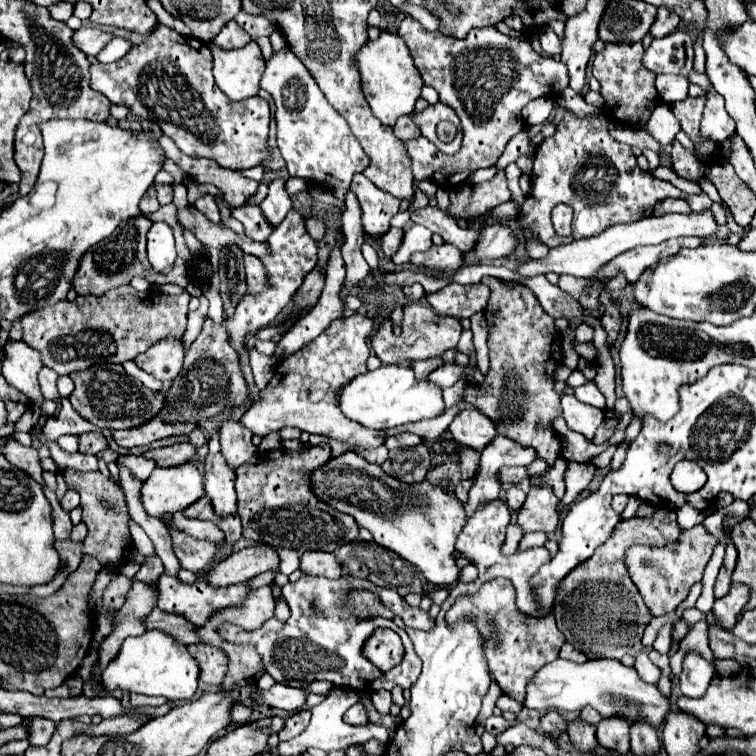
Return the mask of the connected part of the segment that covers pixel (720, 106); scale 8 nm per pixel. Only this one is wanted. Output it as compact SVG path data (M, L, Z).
M709 86L705 96L707 102L701 120L701 136L721 144L725 138L729 138L735 132L735 122L731 122L731 116L727 116L723 96L719 96L713 86Z

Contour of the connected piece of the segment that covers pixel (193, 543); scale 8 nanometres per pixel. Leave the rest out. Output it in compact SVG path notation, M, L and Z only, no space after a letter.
M163 514L161 520L169 528L171 542L173 542L173 552L179 558L179 564L185 570L191 570L191 572L203 572L203 568L213 560L217 546L211 544L211 542L197 540L197 538L185 534L185 532L173 530L171 528L171 514Z

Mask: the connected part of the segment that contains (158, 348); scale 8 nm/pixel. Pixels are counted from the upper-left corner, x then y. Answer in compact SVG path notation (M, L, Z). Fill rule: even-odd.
M163 338L157 344L153 344L147 352L139 354L133 362L145 370L147 374L155 376L157 380L173 382L177 374L181 372L185 358L185 344L183 338Z

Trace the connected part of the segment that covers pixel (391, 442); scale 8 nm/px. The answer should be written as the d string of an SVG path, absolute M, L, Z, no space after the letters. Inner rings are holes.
M403 432L403 434L397 434L397 436L389 436L385 446L389 450L393 450L393 448L411 448L411 446L415 446L419 442L421 442L421 436L411 434L411 432Z

